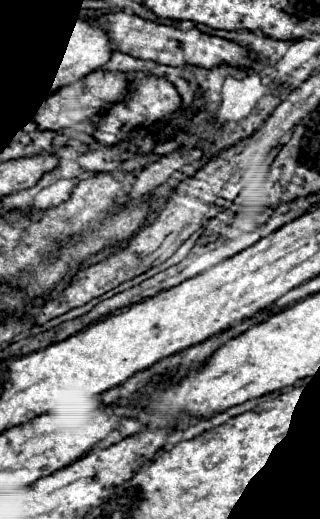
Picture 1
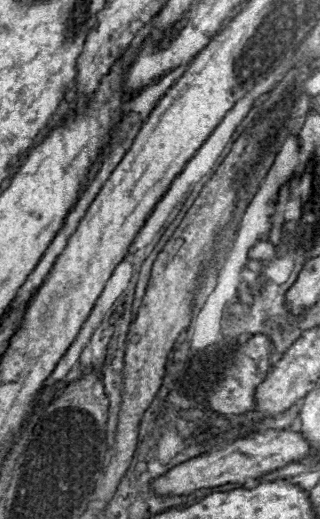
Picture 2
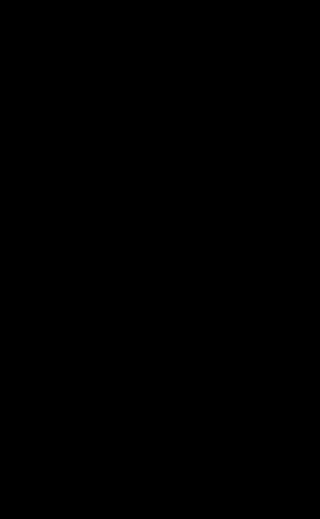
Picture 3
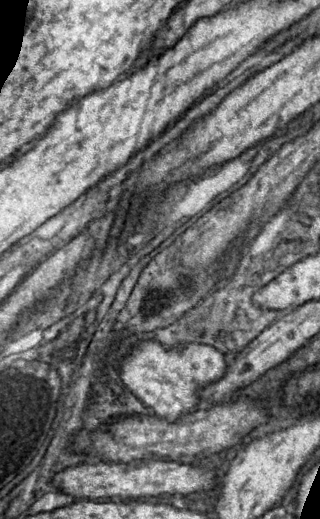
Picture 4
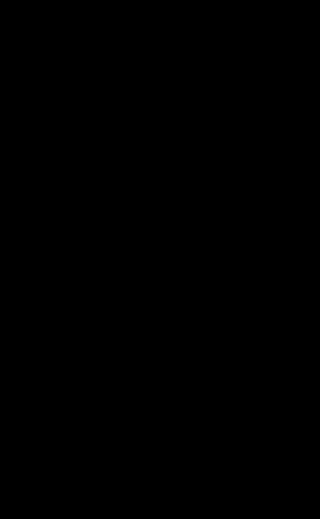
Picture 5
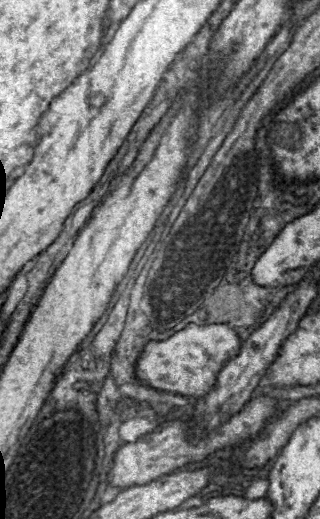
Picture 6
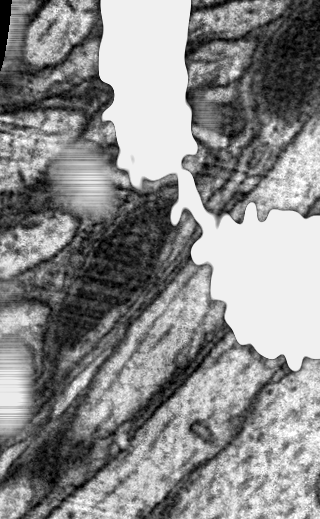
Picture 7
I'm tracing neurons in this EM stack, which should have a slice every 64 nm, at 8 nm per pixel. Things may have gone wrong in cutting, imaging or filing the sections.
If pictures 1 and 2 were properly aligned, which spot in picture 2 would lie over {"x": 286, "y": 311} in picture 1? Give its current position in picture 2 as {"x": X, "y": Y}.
{"x": 25, "y": 275}

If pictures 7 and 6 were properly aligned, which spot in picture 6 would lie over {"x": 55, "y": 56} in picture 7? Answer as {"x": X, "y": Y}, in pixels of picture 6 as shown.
{"x": 296, "y": 443}

